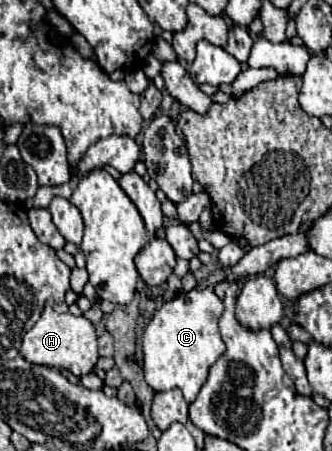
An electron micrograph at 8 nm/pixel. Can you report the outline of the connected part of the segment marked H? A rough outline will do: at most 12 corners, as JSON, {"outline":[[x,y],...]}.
{"outline":[[45,307],[19,353],[37,365],[93,371],[91,321]]}

